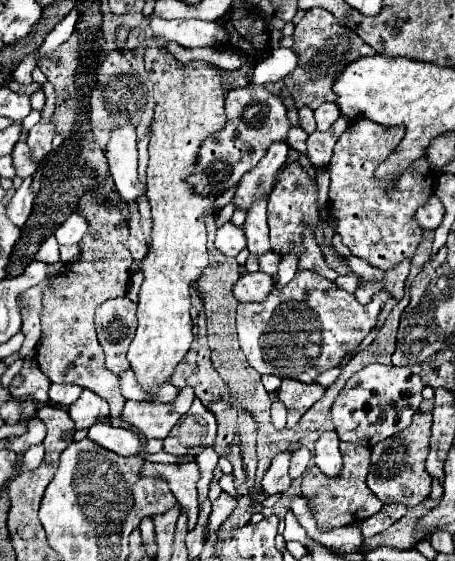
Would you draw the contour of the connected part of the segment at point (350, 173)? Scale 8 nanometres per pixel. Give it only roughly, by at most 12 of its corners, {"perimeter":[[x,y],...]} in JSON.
{"perimeter":[[369,119],[339,137],[329,207],[351,255],[379,269],[413,257],[413,213],[435,189],[425,157],[405,191],[373,171],[401,125]]}

